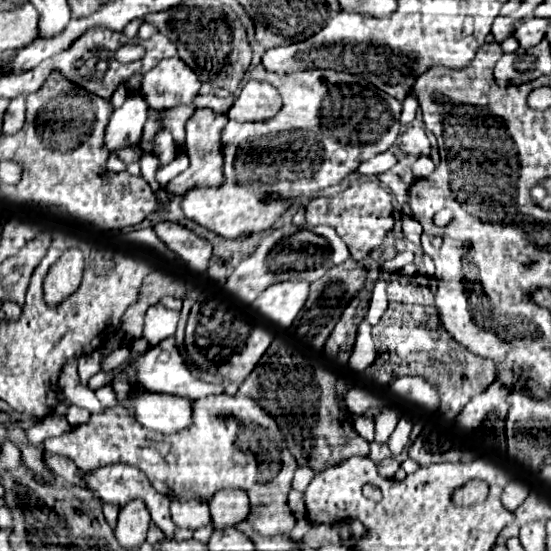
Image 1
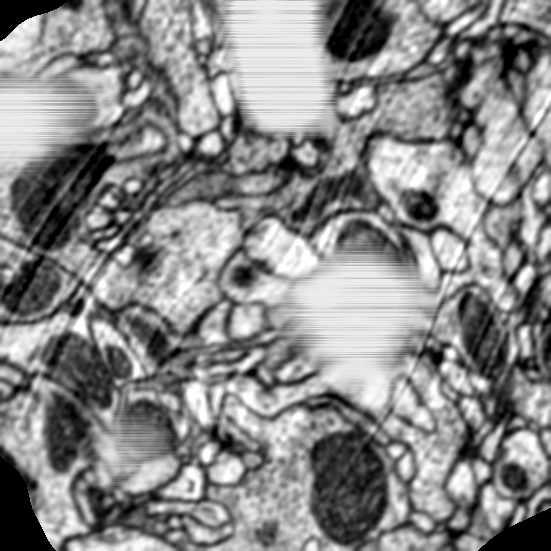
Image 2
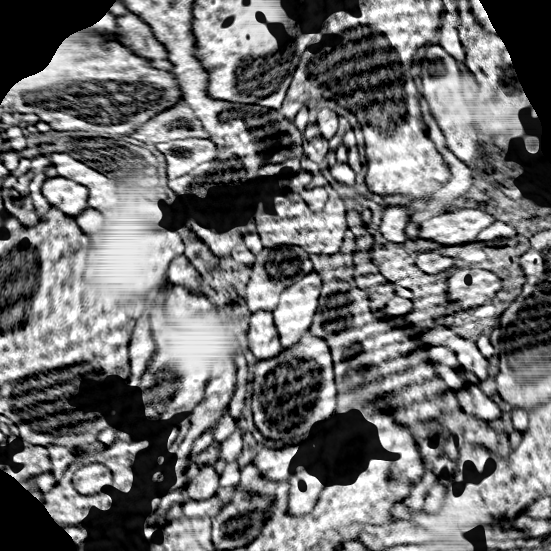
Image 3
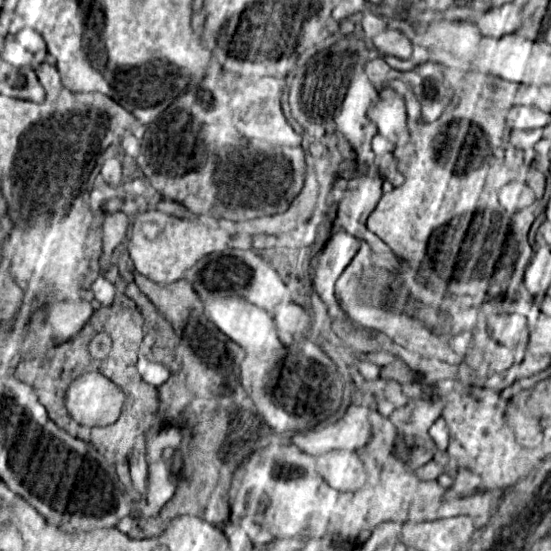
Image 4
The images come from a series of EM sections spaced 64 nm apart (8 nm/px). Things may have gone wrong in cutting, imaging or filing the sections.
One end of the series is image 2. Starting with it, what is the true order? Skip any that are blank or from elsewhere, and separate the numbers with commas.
2, 3, 4, 1

